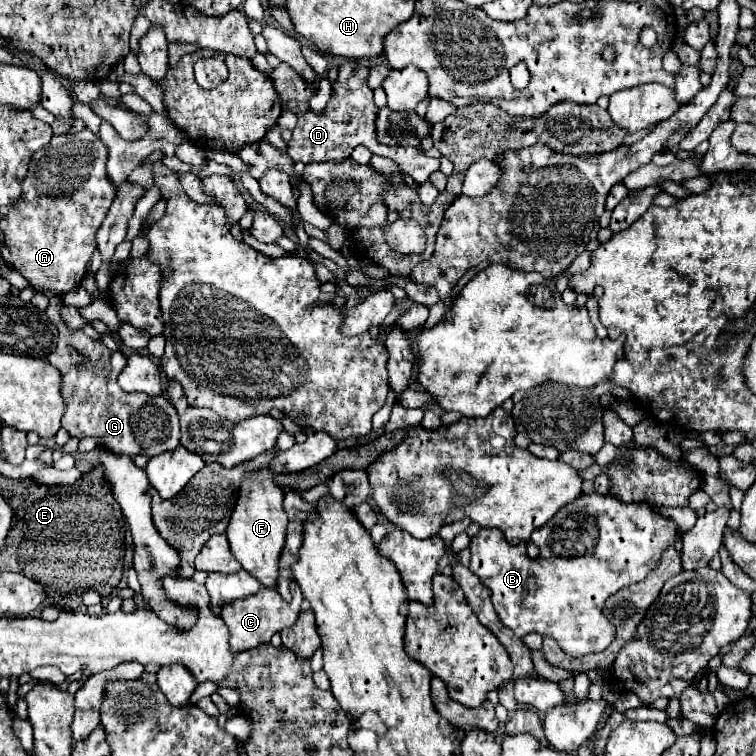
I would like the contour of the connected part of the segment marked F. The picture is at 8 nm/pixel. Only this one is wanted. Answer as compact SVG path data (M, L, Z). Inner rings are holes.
M268 467L248 471L242 479L236 507L232 511L232 519L226 531L234 557L240 561L240 565L248 573L252 573L266 587L276 585L278 557L280 557L280 551L284 547L284 537L286 537L288 517L284 513L282 499L284 499L284 491L276 485L274 473Z

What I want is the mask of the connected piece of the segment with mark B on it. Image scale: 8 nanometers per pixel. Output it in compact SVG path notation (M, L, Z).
M588 493L560 509L548 525L536 529L532 541L540 553L534 559L530 559L526 545L512 547L500 529L482 527L470 541L470 571L476 573L482 585L492 591L492 603L502 625L512 629L516 637L524 637L532 631L550 635L562 651L572 657L582 657L604 651L616 637L616 627L602 613L604 601L622 587L642 581L658 563L662 549L672 545L676 533L678 525L670 517L656 515L650 505L624 505L614 501L614 497Z

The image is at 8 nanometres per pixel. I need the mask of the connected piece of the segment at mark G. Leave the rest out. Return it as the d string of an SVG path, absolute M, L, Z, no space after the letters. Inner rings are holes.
M50 297L46 309L48 319L58 327L58 347L48 357L50 363L62 373L62 399L66 411L62 415L62 427L76 439L94 439L98 449L116 455L146 455L154 457L180 445L178 413L170 401L162 395L152 399L144 393L124 393L118 385L118 375L126 365L122 351L110 351L100 341L84 335L82 329L72 331L62 319L62 297Z

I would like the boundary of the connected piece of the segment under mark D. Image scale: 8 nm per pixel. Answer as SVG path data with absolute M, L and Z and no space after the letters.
M348 61L340 65L338 79L332 87L332 97L322 113L304 111L298 115L298 125L292 131L292 139L286 143L286 153L294 161L312 163L312 161L340 161L350 157L356 145L366 143L368 135L376 137L376 117L378 107L372 101L372 89L366 83L368 67Z

